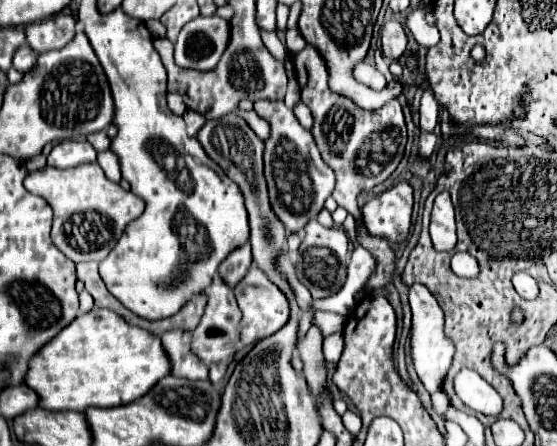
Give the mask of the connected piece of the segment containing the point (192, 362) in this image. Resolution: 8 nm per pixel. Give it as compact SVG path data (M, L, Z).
M168 331L160 337L162 347L170 359L170 375L178 375L180 379L208 379L208 367L190 353L188 331Z

